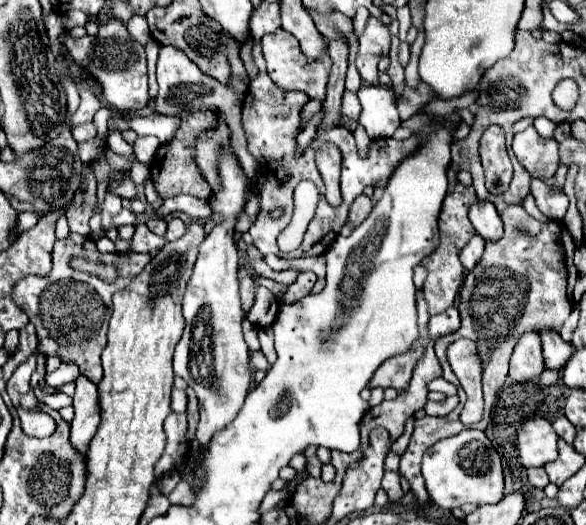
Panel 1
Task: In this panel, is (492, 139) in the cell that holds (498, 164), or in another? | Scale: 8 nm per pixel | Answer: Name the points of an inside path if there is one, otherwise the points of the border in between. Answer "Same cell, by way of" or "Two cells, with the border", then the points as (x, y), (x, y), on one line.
Same cell, by way of (493, 152)

